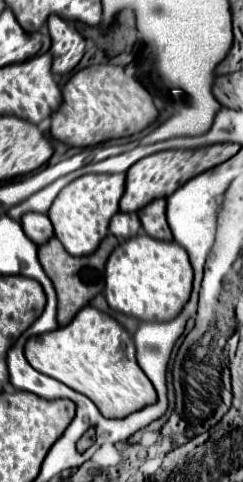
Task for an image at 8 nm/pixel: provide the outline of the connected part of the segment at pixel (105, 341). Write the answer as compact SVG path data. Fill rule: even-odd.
M91 305L83 307L69 325L31 337L25 343L25 359L39 373L89 397L107 419L127 417L157 401L155 387L137 365L133 337L113 317Z

